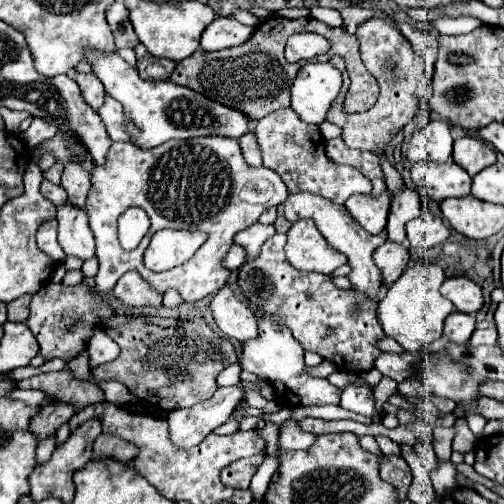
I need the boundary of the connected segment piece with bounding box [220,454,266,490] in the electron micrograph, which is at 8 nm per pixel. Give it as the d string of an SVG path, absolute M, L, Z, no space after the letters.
M266 454L262 456L250 456L250 458L242 458L242 460L236 460L234 464L230 464L230 468L224 468L220 478L222 478L222 484L230 486L230 488L248 488L250 484L250 478L254 476L254 472L258 470L258 466L264 462Z

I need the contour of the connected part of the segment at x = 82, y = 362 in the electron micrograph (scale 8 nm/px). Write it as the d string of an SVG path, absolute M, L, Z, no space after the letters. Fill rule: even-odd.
M84 350L82 354L78 354L74 360L70 360L68 362L68 368L72 370L72 372L76 372L80 378L86 378L86 376L90 376L88 372L88 368L90 368L90 362L88 362L88 352Z

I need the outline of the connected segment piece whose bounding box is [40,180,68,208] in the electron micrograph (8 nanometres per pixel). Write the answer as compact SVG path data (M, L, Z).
M44 180L44 182L40 184L40 192L42 192L56 208L62 206L62 204L68 204L68 196L66 196L66 190L64 190L62 186L56 186L56 184Z

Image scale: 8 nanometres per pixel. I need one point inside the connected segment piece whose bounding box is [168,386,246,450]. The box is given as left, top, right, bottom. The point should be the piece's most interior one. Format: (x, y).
(188, 426)

